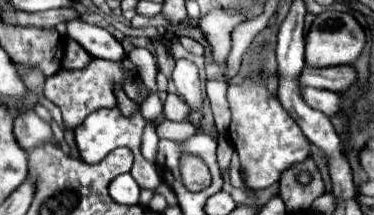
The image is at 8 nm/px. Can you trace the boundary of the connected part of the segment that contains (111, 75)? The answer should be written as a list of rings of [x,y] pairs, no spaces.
[[[94,59],[86,69],[70,71],[70,69],[60,69],[54,73],[50,79],[46,79],[44,95],[52,103],[56,103],[62,109],[62,119],[68,129],[76,129],[84,117],[88,117],[92,111],[102,109],[102,107],[116,107],[116,97],[114,97],[114,85],[122,83],[122,77],[126,71],[136,71],[136,67],[126,59],[122,65],[112,63],[106,59]]]

